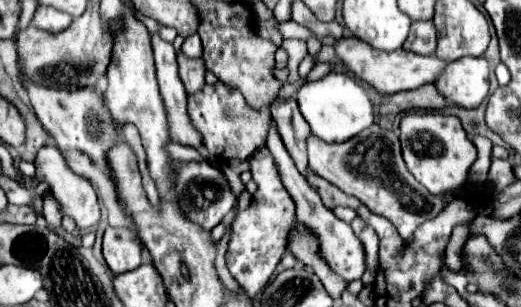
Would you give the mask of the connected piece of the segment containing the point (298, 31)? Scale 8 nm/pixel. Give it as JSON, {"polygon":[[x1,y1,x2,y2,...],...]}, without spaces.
{"polygon":[[296,21,280,23,280,33,282,33,282,37,284,37,284,39,290,39,290,37,294,37,294,39,308,39,308,37,312,37,312,35,314,35,314,33,310,33,306,27,298,25]]}

